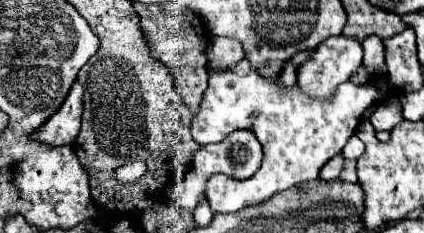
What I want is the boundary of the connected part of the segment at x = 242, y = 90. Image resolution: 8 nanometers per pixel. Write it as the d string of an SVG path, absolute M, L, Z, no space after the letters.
M238 61L232 67L222 67L222 69L208 69L208 89L204 93L202 105L200 105L200 113L192 119L192 137L198 143L218 143L222 141L226 135L230 135L236 129L250 129L258 135L258 141L262 143L264 149L264 159L262 159L262 167L256 171L256 175L248 181L236 181L224 174L216 174L208 179L208 187L206 187L206 197L208 203L212 207L214 213L236 213L240 209L244 209L246 205L258 205L264 199L268 199L274 193L286 191L290 187L302 185L306 181L312 181L318 177L318 171L322 169L322 165L332 159L334 155L342 153L342 147L346 145L348 137L354 135L354 129L358 127L362 113L374 105L374 103L382 103L390 97L392 89L380 89L380 85L354 85L350 81L344 81L344 85L338 85L334 95L326 101L314 99L306 93L300 91L298 85L292 87L282 87L280 83L280 75L274 79L266 79L264 75L260 75L258 67L254 67L250 61Z

